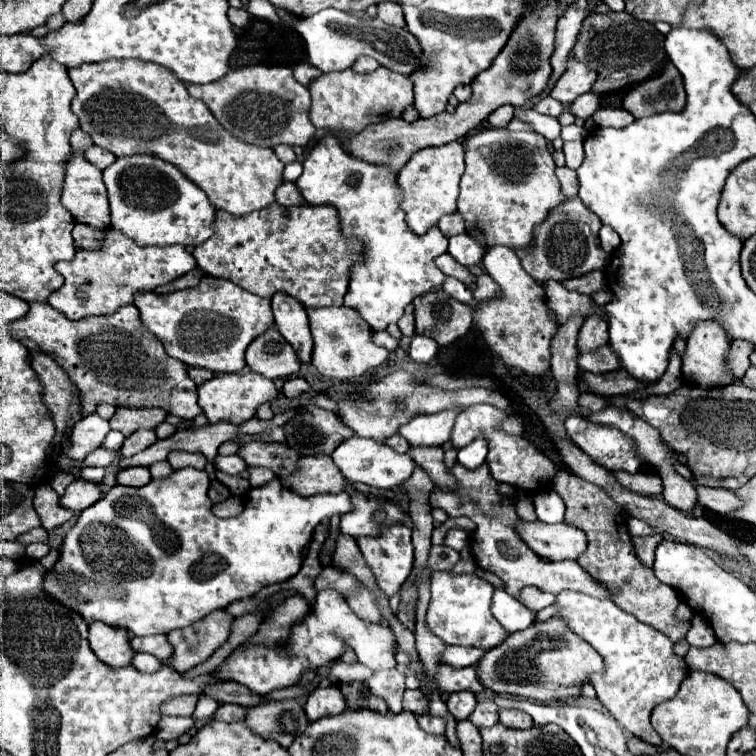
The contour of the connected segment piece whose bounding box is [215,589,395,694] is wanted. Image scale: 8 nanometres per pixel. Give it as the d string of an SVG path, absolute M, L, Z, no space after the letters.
M331 589L317 593L313 610L309 611L311 613L309 620L293 626L285 648L251 646L247 650L237 650L215 670L217 677L225 681L241 682L257 694L269 694L273 690L297 684L303 670L321 668L337 660L345 652L345 646L351 646L359 662L375 672L385 668L395 668L395 656L393 656L395 636L389 626L365 624L351 612L345 598Z

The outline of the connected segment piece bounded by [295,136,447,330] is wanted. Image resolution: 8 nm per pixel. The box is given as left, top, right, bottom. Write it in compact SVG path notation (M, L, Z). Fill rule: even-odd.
M325 136L321 142L317 142L311 154L305 158L303 174L301 178L297 178L295 184L307 204L333 206L339 212L339 224L341 224L343 236L357 238L361 242L361 260L357 260L351 268L349 290L345 294L345 306L353 306L355 310L359 310L365 322L373 330L385 330L387 324L397 322L405 314L405 308L417 296L441 284L445 274L433 264L433 258L447 252L447 238L441 234L437 226L422 236L409 232L409 228L405 228L403 212L399 210L401 192L397 188L395 178L385 168L375 168L371 164L365 164L349 156L339 144L341 142L335 136Z

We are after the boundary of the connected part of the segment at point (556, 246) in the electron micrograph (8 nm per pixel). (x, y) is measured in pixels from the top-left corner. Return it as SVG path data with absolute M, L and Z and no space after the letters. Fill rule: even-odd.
M579 198L565 200L557 206L555 212L549 212L545 222L535 230L533 244L529 244L529 248L525 250L517 250L517 256L523 268L541 284L549 280L561 282L567 278L585 276L595 270L603 270L609 254L599 244L599 228L601 222L597 220L597 216L593 216L593 212L589 212L589 208L585 208L585 204L581 204Z

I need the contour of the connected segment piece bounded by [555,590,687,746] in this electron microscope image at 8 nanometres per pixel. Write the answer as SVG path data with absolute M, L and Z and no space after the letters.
M563 590L555 596L555 606L559 608L555 616L561 618L571 632L589 642L605 662L603 672L589 676L589 684L593 684L599 702L623 730L653 746L661 746L663 740L651 726L651 710L673 698L687 676L687 664L675 654L671 640L655 628L637 622L635 616L623 612L609 598L597 600L581 592Z

